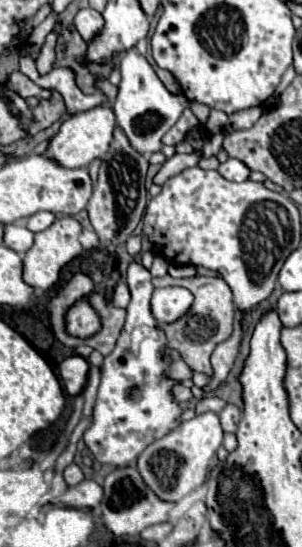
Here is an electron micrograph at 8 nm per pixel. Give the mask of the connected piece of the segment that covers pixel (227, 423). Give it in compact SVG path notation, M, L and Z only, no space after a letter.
M227 403L225 409L219 413L219 421L221 421L221 427L225 433L235 433L237 431L237 425L241 421L241 411L237 405L233 403Z

